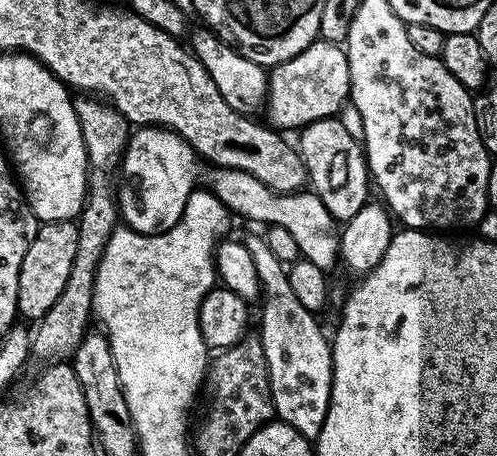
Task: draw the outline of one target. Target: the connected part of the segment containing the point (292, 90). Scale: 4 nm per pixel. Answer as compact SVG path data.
M318 39L306 51L283 61L268 74L267 124L277 131L299 131L318 119L336 117L349 100L350 71L347 52L339 44Z

